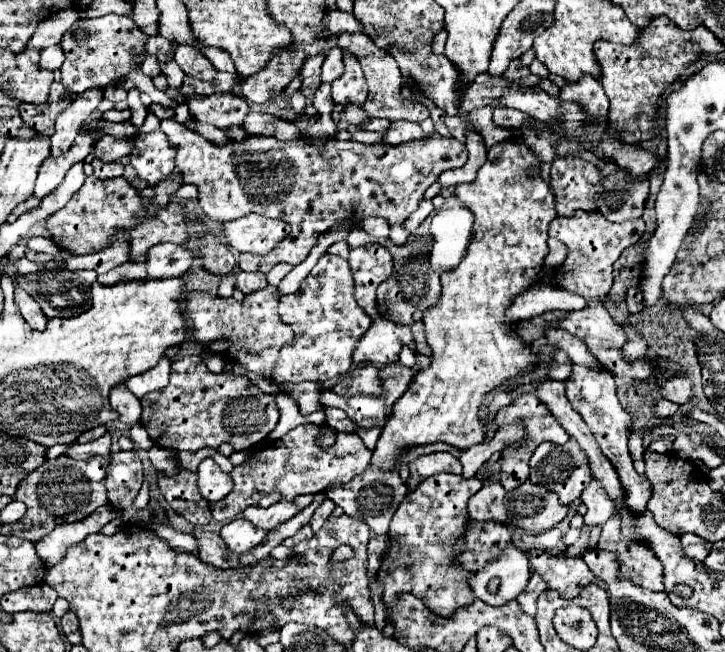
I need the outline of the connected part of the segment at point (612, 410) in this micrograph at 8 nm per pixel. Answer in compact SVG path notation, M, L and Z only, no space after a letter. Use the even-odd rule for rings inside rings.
M573 365L569 379L565 379L565 389L567 389L565 393L567 393L569 403L587 423L587 427L595 435L601 451L605 453L605 457L609 461L613 461L613 465L621 477L621 483L625 485L625 503L629 503L629 507L633 507L633 509L637 509L637 513L641 513L641 509L647 509L647 501L651 497L651 485L645 477L639 477L633 467L633 459L627 449L629 435L631 435L631 415L619 403L615 377L603 367Z

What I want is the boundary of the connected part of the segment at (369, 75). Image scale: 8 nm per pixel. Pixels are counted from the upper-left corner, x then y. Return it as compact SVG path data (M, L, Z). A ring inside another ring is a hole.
M341 33L339 35L339 47L341 49L349 49L349 53L353 53L363 67L365 73L365 83L369 87L369 95L367 101L363 103L363 111L369 117L383 117L387 121L397 121L397 119L405 119L405 121L423 121L425 117L429 117L429 113L423 113L425 107L413 101L405 101L401 97L401 71L397 69L397 63L393 57L389 57L389 51L379 49L367 35L363 33Z

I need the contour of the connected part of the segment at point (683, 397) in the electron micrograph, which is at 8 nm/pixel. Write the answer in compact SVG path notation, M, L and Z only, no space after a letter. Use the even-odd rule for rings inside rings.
M673 377L673 379L667 379L661 387L661 397L663 399L669 399L677 405L685 405L689 403L693 395L693 383L689 377Z

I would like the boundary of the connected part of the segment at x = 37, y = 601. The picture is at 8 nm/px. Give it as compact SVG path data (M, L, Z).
M47 583L31 585L1 597L1 609L7 613L17 611L35 611L35 613L51 613L51 607L57 599L57 591Z

